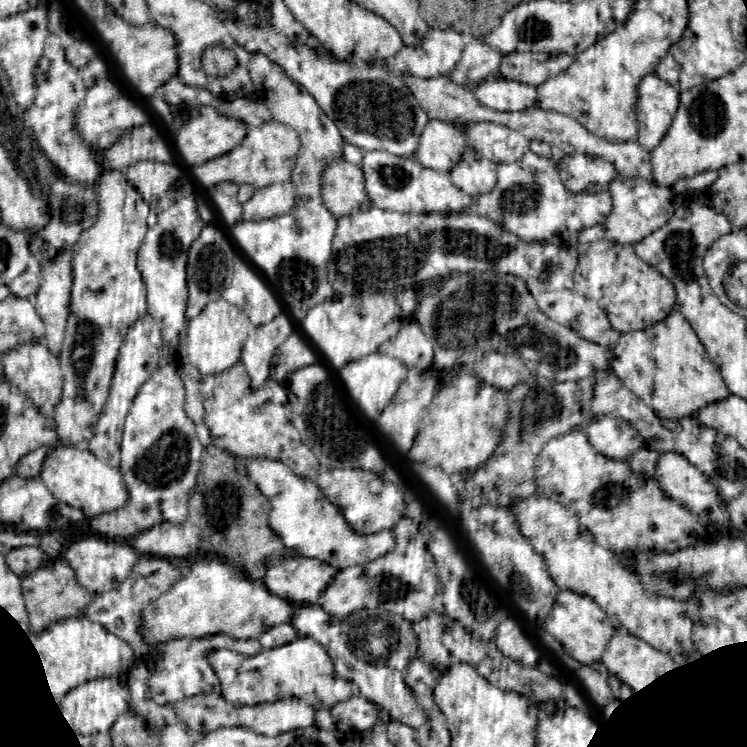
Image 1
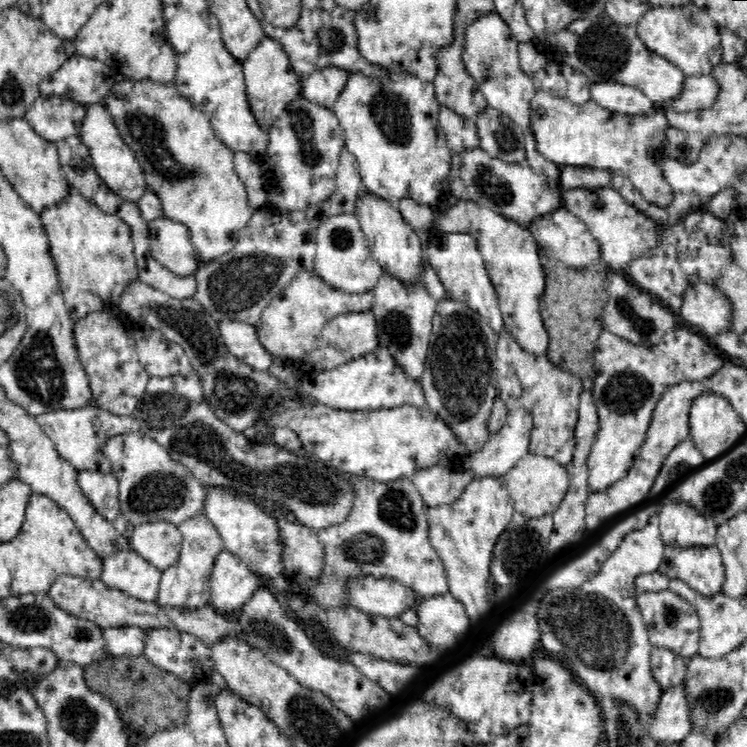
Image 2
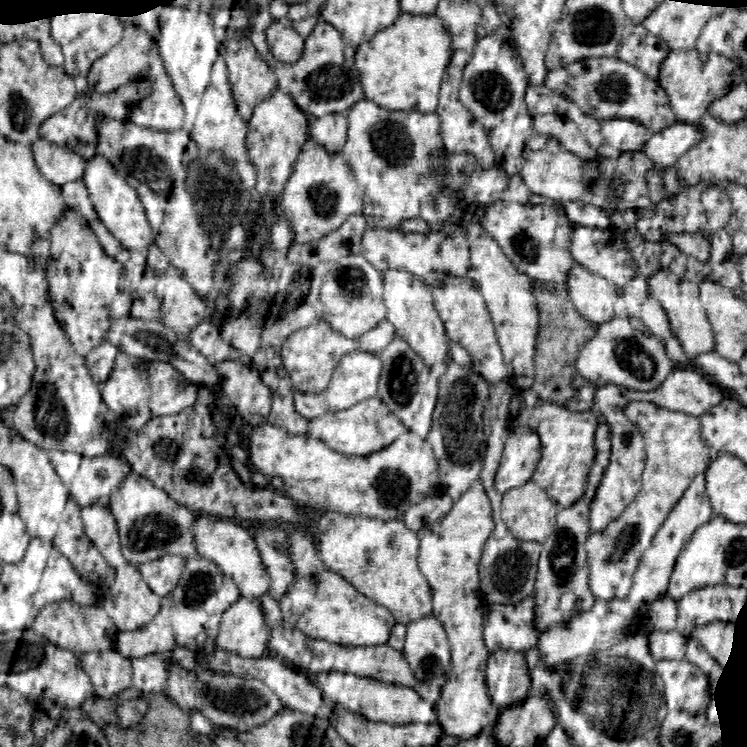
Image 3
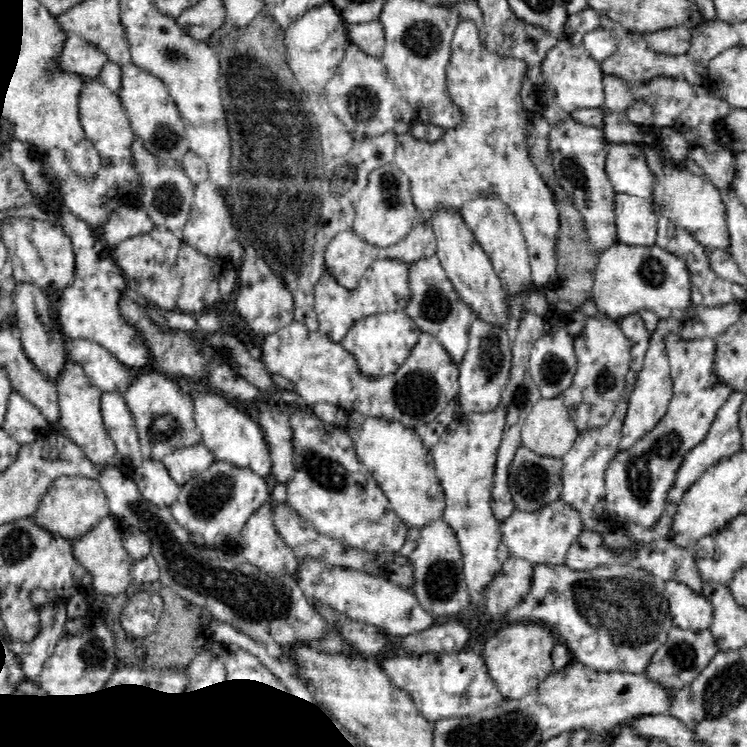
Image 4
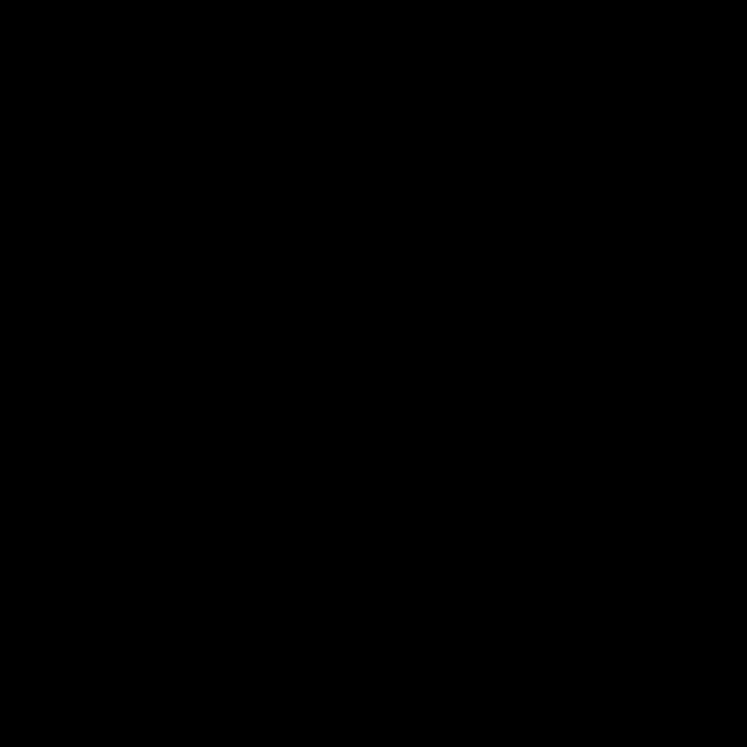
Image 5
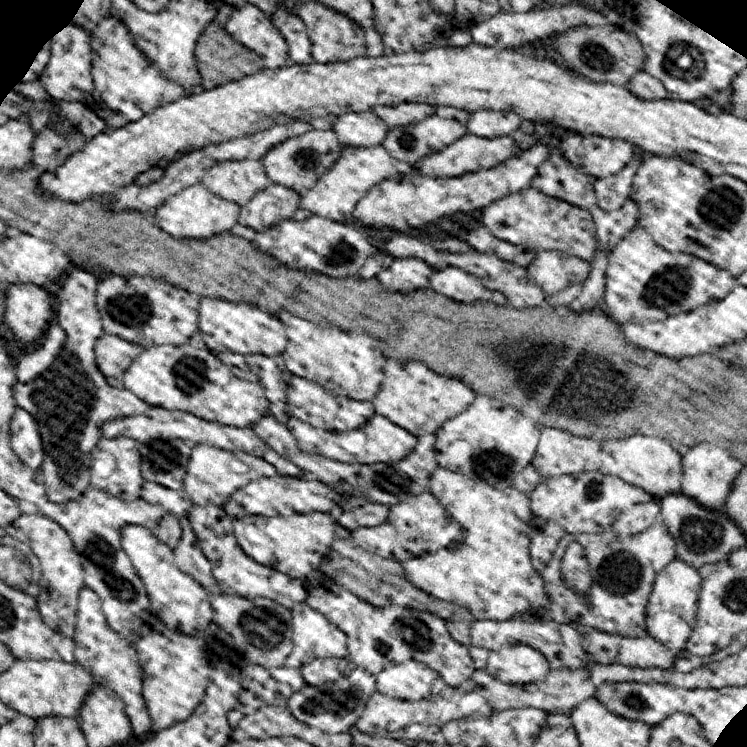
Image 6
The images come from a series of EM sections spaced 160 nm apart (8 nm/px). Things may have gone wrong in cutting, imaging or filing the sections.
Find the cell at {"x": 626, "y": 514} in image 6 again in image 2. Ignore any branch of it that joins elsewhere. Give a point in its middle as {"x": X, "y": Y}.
{"x": 324, "y": 87}

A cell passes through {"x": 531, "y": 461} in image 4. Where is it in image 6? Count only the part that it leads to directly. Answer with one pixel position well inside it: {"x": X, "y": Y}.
{"x": 163, "y": 462}

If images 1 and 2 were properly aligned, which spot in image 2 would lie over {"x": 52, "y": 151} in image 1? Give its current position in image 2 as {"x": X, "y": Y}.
{"x": 584, "y": 683}

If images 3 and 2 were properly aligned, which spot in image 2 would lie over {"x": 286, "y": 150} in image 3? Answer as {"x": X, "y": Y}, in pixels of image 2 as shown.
{"x": 278, "y": 112}

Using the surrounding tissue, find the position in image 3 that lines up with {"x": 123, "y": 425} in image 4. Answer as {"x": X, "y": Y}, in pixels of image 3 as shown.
{"x": 102, "y": 536}

